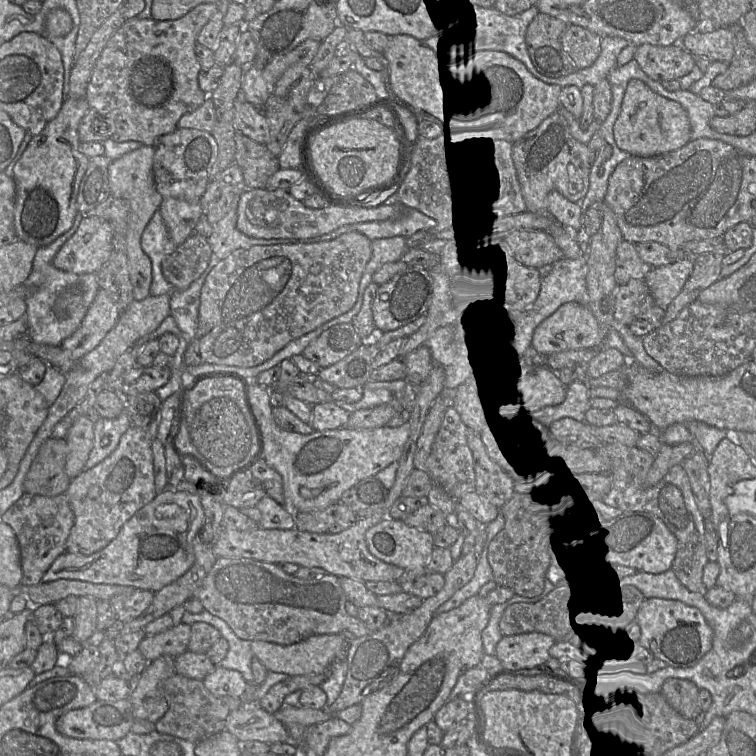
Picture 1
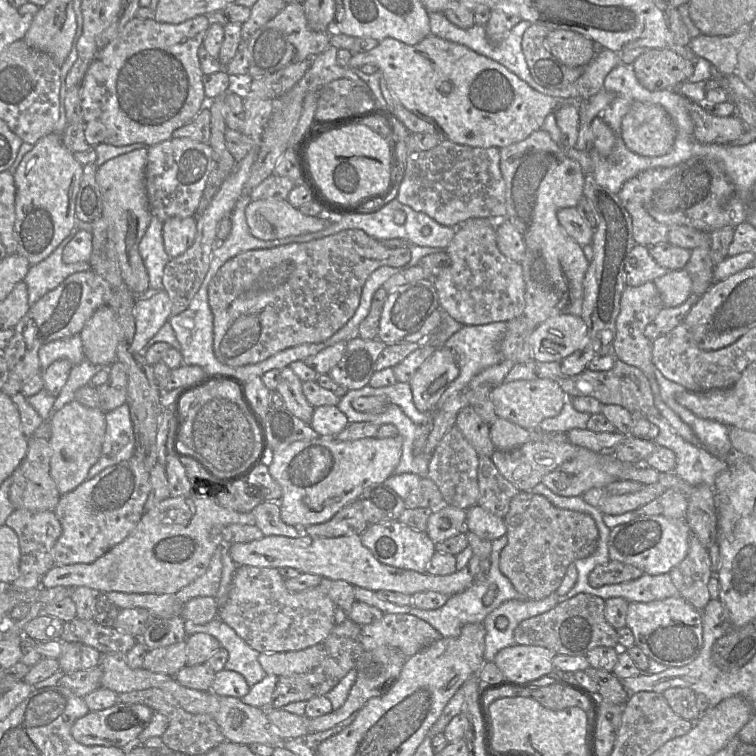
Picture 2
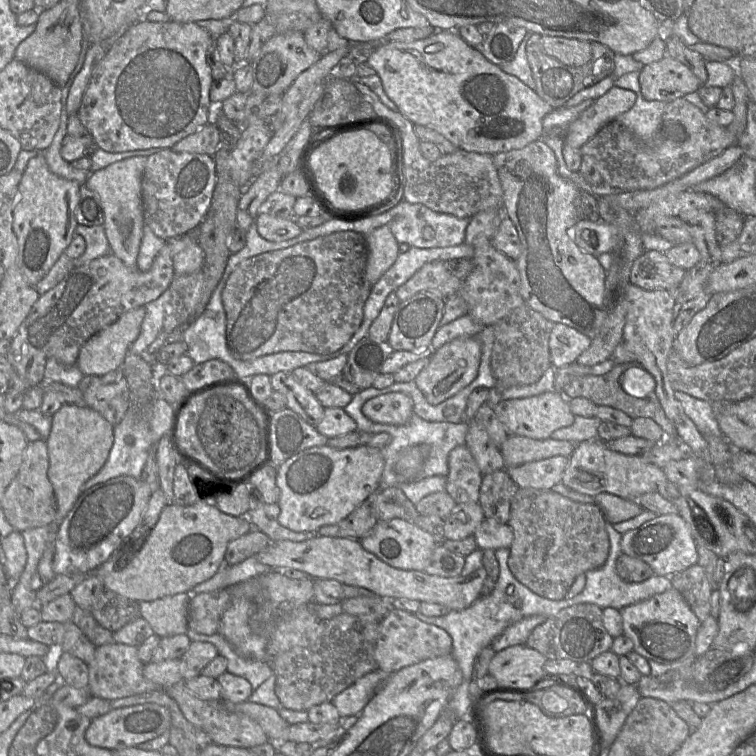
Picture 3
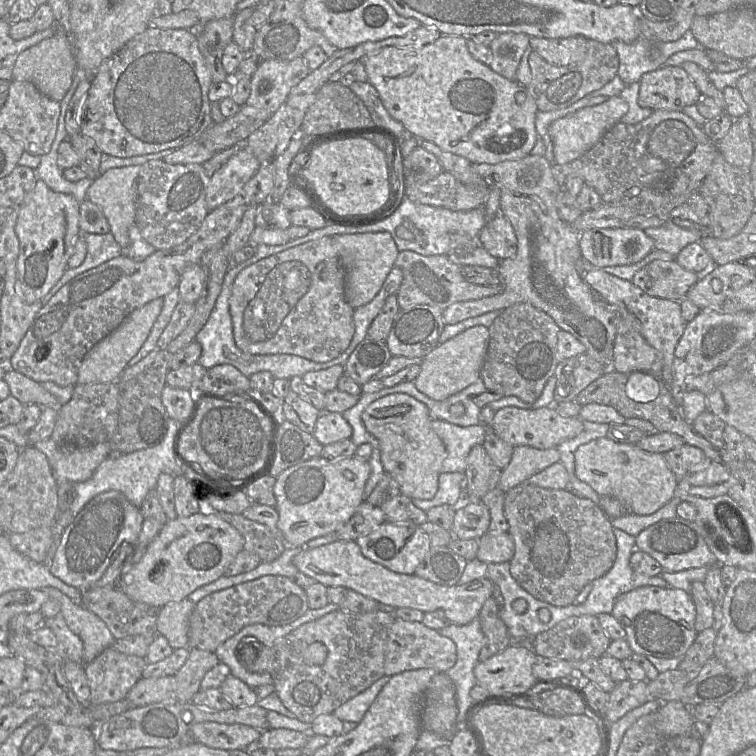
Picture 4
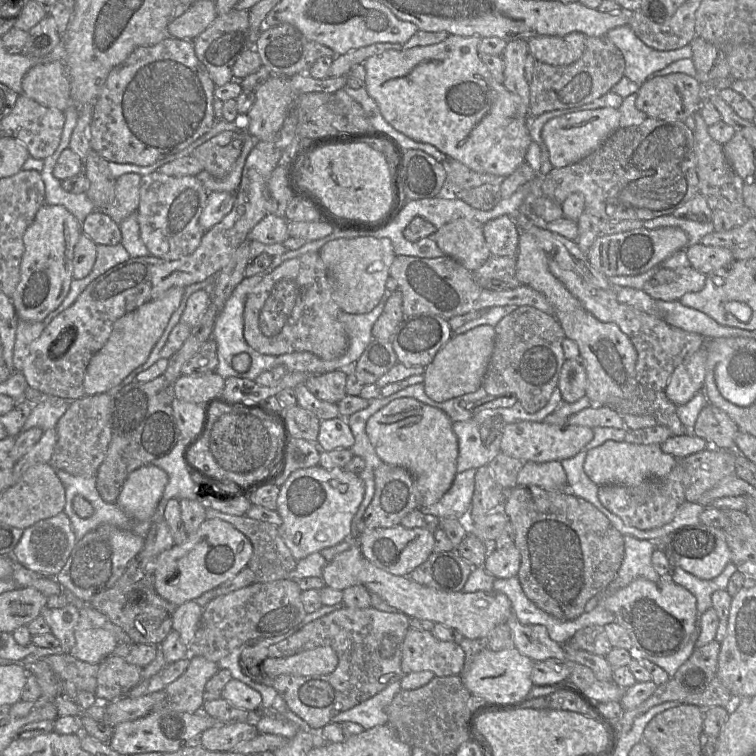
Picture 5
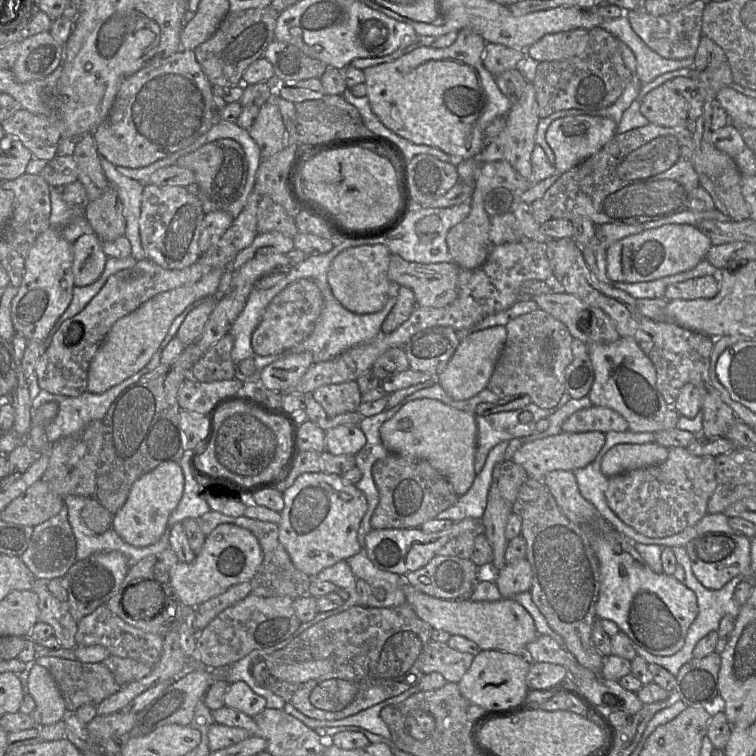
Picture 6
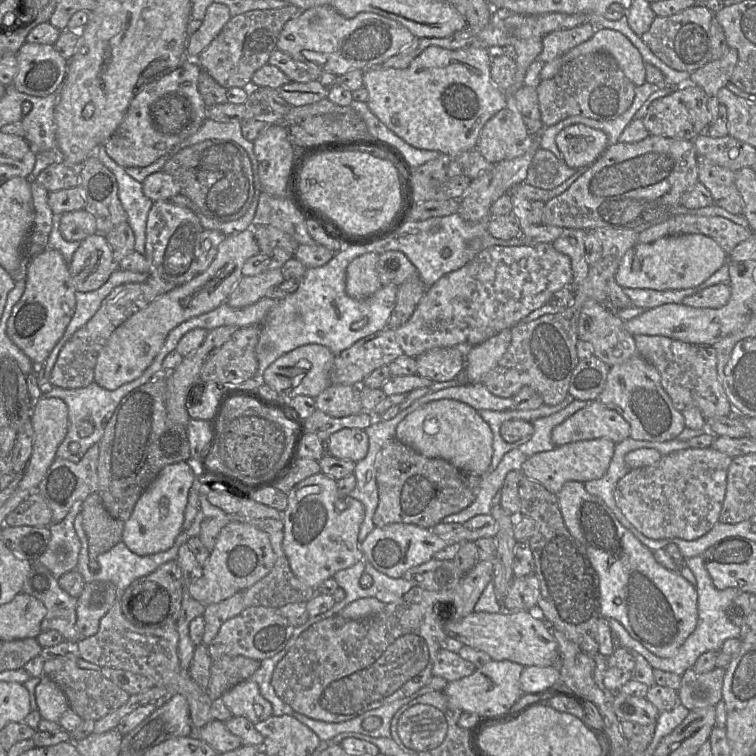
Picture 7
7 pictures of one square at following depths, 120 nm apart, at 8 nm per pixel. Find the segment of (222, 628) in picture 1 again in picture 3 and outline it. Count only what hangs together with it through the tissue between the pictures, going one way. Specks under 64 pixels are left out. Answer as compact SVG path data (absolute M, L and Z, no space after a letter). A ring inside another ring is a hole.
M188 629L186 634L192 642L212 643L218 650L218 654L227 659L227 671L248 680L253 690L258 688L274 673L271 661L259 661L240 656L220 633L203 635Z

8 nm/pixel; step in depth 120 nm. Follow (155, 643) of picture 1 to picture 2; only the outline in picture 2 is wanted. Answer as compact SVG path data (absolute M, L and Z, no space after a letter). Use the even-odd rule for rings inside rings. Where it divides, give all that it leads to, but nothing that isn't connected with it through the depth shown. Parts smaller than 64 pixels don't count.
M186 640L162 648L148 650L143 668L175 677L177 672L186 665Z

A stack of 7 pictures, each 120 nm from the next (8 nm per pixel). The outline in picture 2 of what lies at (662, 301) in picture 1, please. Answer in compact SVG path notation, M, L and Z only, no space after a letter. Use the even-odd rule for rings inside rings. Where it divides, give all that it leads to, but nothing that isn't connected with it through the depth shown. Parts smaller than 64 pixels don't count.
M685 269L669 270L653 283L660 292L664 308L682 305L692 293L692 279Z

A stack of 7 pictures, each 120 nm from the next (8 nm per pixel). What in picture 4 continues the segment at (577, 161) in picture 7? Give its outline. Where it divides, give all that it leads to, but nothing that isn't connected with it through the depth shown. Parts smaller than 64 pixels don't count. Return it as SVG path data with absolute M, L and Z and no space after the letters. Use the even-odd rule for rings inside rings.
M612 96L601 104L585 107L566 117L555 120L548 129L553 144L556 164L567 164L586 153L603 135L628 112L628 104L621 97Z

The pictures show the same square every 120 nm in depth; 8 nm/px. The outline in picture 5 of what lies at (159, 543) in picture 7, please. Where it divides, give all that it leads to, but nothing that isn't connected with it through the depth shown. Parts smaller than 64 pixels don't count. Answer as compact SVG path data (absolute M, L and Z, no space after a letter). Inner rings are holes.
M155 465L142 466L128 475L116 503L133 520L150 520L167 483L168 475L163 469Z

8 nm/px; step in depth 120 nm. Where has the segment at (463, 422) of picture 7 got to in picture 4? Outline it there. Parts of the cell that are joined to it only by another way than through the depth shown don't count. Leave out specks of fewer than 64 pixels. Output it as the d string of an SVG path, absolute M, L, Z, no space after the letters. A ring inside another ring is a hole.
M390 394L368 405L362 421L367 431L379 441L384 471L397 482L401 494L410 499L434 498L447 451L431 427L427 406L407 394Z

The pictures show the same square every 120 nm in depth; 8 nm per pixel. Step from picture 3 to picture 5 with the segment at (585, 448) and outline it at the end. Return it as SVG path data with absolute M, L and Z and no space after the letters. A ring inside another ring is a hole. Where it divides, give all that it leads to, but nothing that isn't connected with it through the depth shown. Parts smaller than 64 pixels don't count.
M606 441L587 452L583 469L598 486L619 484L636 486L649 478L666 477L676 466L678 459L664 453L660 445L637 445L626 442Z

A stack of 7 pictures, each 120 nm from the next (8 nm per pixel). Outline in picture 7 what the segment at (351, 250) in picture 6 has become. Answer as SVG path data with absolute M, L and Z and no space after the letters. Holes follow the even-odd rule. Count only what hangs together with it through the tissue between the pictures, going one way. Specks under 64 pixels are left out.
M368 252L350 262L346 270L346 292L350 297L366 299L382 286L377 274L379 256Z

